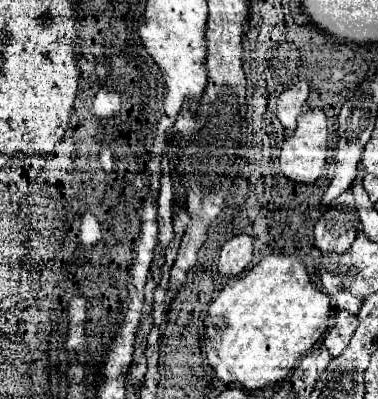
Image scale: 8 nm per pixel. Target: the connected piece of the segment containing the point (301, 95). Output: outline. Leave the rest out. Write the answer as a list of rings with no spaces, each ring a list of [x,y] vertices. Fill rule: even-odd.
[[[299,80],[295,86],[281,92],[277,100],[277,118],[281,120],[285,130],[295,128],[295,118],[307,108],[307,96],[309,96],[307,80]]]

